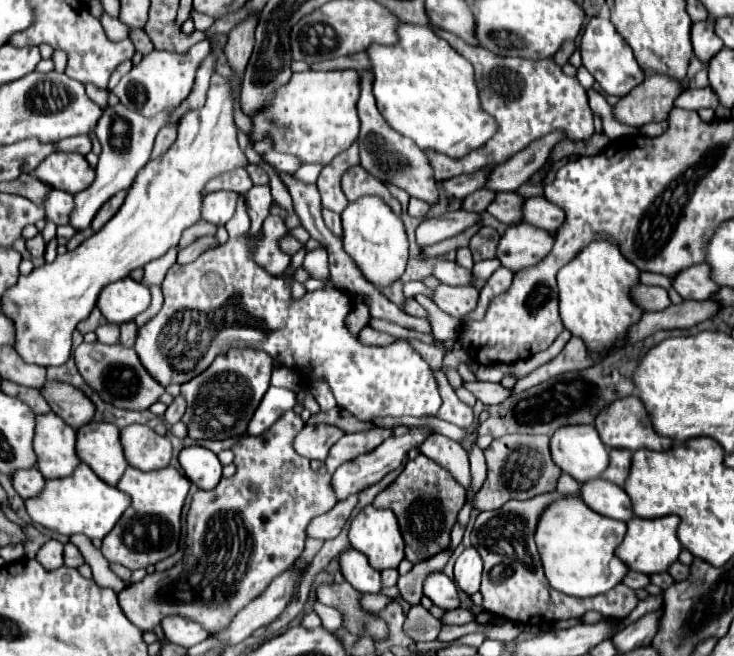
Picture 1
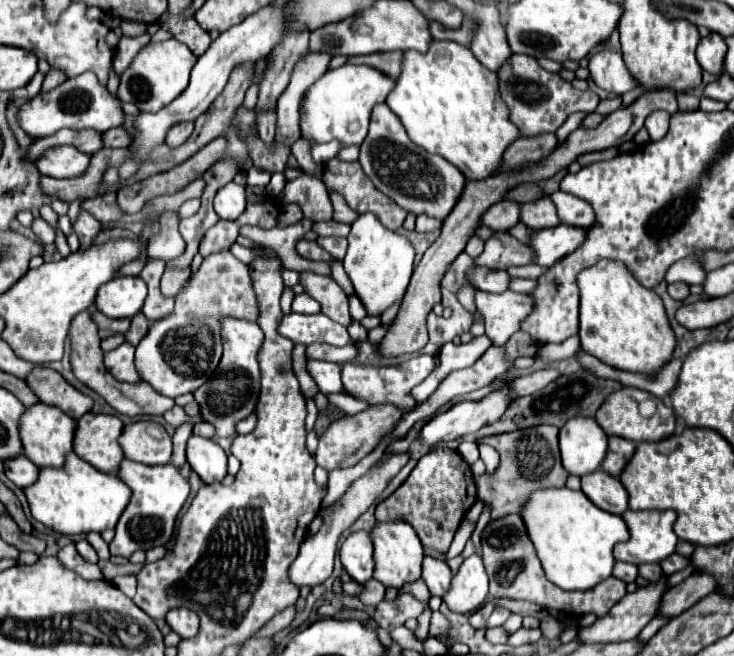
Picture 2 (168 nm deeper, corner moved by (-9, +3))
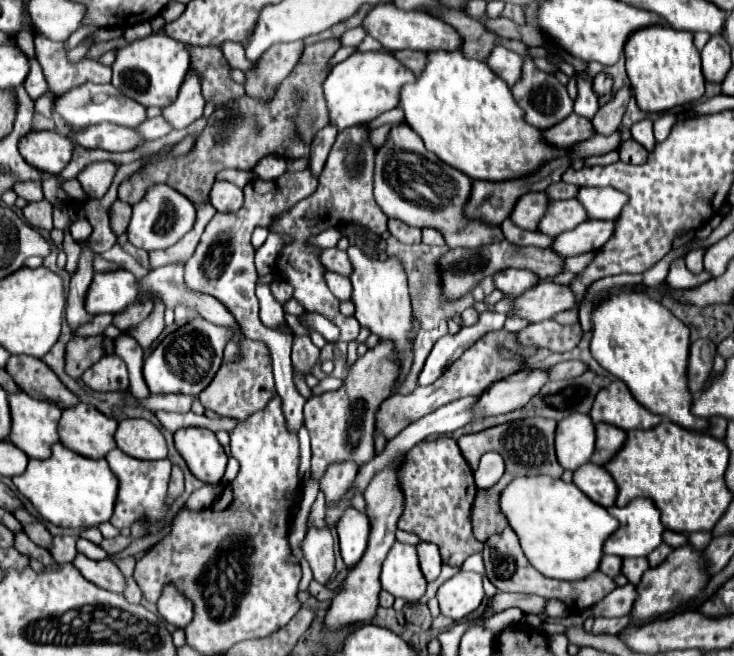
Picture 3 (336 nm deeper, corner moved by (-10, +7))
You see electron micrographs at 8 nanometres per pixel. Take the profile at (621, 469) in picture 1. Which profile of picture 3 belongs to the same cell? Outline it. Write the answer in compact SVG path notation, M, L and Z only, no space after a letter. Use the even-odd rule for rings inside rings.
M596 424L596 452L592 454L590 462L598 466L608 464L618 454L618 450L624 446L626 438L628 438L626 432L616 426Z

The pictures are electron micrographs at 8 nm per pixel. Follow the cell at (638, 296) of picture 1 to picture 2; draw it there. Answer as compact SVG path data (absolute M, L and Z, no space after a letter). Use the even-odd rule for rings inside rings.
M673 282L673 284L669 284L667 290L673 300L685 300L689 296L689 284L685 284L685 282Z

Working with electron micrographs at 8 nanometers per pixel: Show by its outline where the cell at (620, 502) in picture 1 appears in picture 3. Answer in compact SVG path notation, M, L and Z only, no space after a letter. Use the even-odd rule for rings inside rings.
M584 464L584 468L578 468L574 472L574 484L596 504L610 508L616 504L618 498L618 486L608 474L606 468L596 464Z

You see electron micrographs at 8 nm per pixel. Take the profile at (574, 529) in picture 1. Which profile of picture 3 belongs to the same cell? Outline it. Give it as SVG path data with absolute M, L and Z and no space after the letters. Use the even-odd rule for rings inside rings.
M550 476L512 480L500 496L500 508L504 508L532 566L548 578L568 582L584 580L598 570L604 556L604 542L620 526L606 508L588 500L580 488Z

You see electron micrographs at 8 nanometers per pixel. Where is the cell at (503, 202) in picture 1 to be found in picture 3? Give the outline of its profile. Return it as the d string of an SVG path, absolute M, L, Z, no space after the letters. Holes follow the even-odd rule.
M554 200L548 204L544 218L538 224L538 230L548 236L558 236L564 230L572 230L578 224L588 220L584 208L576 200Z

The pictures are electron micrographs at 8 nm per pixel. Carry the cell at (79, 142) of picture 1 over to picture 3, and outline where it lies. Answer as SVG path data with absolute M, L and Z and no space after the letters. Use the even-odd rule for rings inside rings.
M156 116L156 118L152 118L152 120L144 120L144 122L136 128L136 132L142 136L142 140L162 138L162 136L166 136L170 130L172 130L172 128L168 128L168 124L166 124L166 120L164 120L162 116Z

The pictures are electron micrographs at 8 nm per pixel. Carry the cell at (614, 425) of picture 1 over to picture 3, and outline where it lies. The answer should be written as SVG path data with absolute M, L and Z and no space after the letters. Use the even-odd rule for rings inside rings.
M614 380L610 386L602 388L590 410L594 424L606 422L622 430L650 430L660 422L660 416L648 412L638 400L632 398L622 380Z

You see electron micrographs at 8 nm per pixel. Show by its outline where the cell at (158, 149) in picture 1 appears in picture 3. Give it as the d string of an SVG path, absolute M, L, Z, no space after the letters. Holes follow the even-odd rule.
M188 72L188 80L184 80L182 84L180 96L162 110L162 116L174 130L182 130L202 116L204 104L206 102L200 94L200 80L196 80L192 72Z

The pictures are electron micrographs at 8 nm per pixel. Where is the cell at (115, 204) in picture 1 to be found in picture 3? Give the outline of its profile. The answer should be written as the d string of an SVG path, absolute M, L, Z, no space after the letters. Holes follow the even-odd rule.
M324 40L304 48L304 54L298 66L292 70L292 76L284 80L284 84L276 90L276 96L268 104L256 104L250 96L238 100L236 104L226 104L224 108L216 108L210 116L206 128L198 136L196 144L188 152L188 156L178 156L176 160L162 160L160 164L152 164L138 172L136 176L124 180L118 188L118 198L128 204L136 204L144 198L144 194L156 184L168 184L184 194L190 202L202 202L208 198L210 188L214 184L214 176L224 168L236 170L252 170L262 156L280 154L282 158L300 158L310 154L310 142L314 134L328 124L328 110L322 96L322 82L326 78L328 60L340 48L340 40ZM298 90L304 96L302 106L292 100L292 92ZM254 124L262 126L260 136L254 134Z

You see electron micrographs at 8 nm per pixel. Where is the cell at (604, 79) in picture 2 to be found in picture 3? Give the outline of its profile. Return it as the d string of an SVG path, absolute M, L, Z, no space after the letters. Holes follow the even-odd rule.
M600 72L600 74L594 76L594 90L596 90L596 94L600 94L600 96L602 96L602 94L610 94L612 84L614 84L614 80L612 80L612 76L606 74L606 72Z

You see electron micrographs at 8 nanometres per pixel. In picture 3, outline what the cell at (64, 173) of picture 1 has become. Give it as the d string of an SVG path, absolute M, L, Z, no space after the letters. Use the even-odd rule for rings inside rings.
M54 130L30 132L20 140L20 154L40 172L56 176L72 160L74 142Z

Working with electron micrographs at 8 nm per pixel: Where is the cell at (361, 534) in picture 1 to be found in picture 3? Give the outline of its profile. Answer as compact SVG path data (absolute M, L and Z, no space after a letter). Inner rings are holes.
M394 542L380 574L382 588L392 596L402 596L408 602L418 600L426 592L426 580L420 572L420 562L414 544Z

